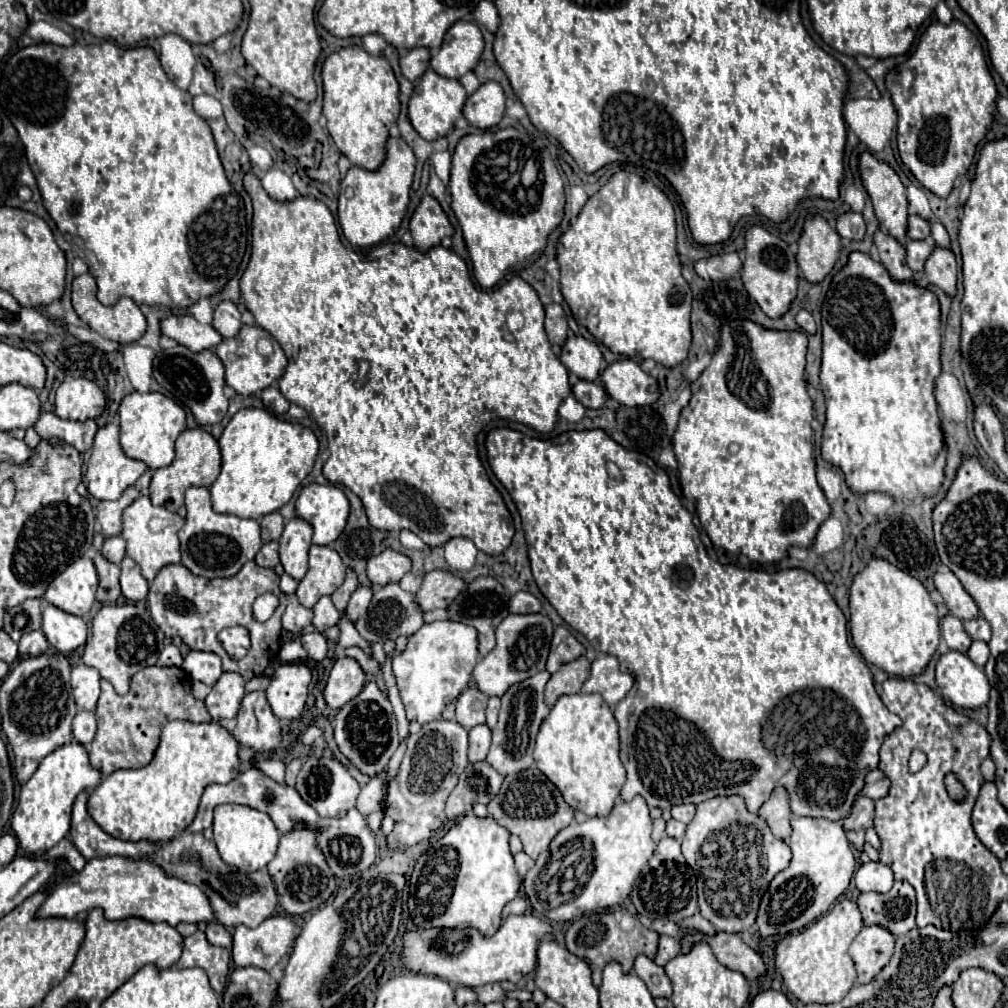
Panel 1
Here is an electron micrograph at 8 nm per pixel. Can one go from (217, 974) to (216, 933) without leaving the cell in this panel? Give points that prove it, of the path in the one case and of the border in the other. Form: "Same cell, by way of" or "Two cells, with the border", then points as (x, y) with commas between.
Two cells, with the border (204, 932), (205, 936), (207, 937), (207, 940), (211, 944), (213, 944), (213, 946), (220, 946), (223, 948), (232, 949)

